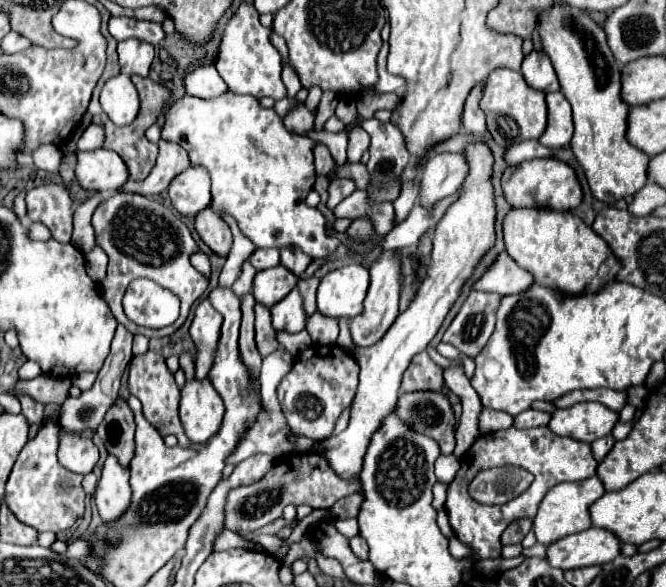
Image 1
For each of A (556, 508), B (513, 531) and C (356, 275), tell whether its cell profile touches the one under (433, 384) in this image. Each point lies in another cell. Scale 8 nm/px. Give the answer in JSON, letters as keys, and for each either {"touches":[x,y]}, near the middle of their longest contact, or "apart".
{"A":"apart","B":"apart","C":"apart"}

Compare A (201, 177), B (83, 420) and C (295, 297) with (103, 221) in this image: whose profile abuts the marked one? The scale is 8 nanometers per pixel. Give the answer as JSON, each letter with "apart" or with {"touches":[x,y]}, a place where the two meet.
{"A":{"touches":[178,213]},"B":{"touches":[126,329]},"C":"apart"}

